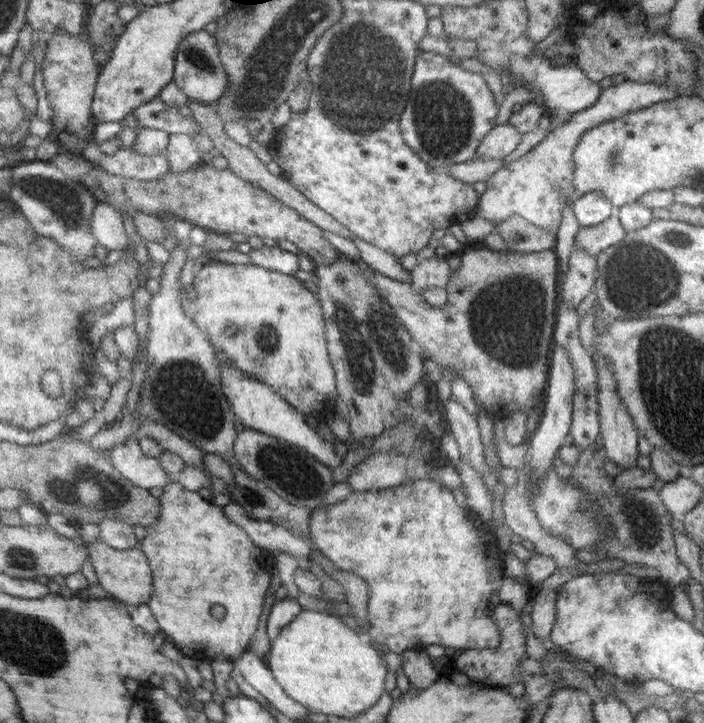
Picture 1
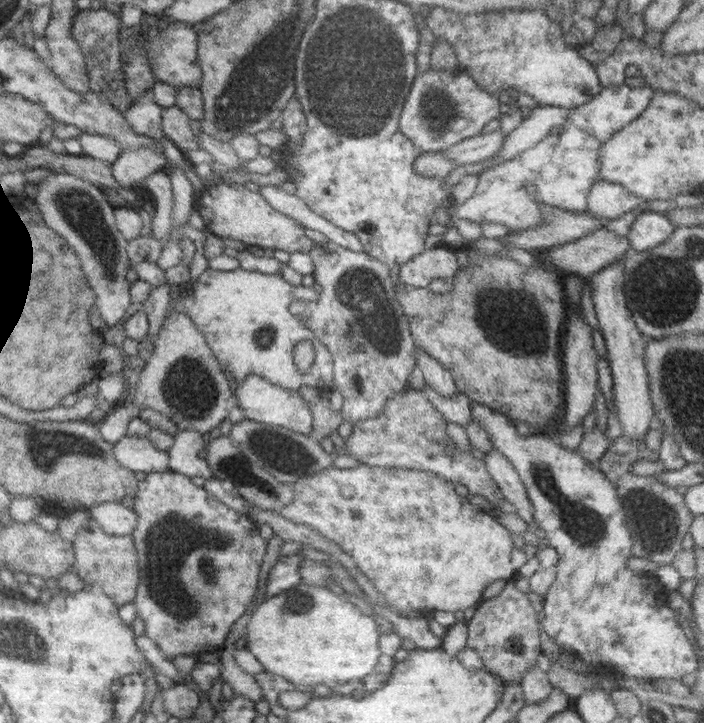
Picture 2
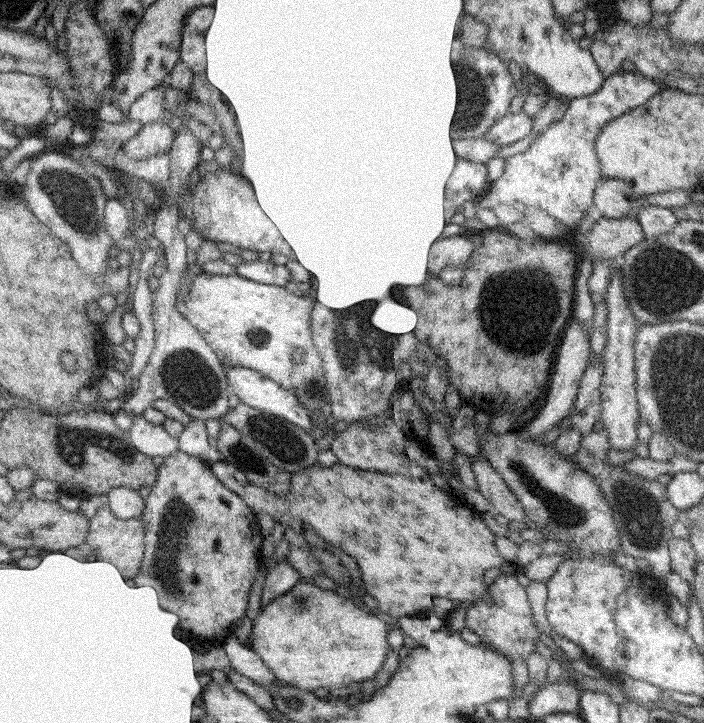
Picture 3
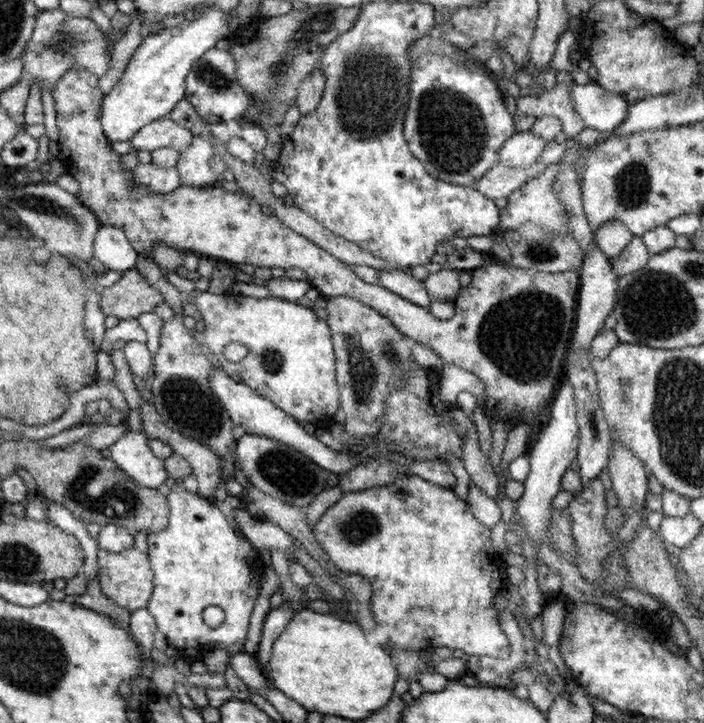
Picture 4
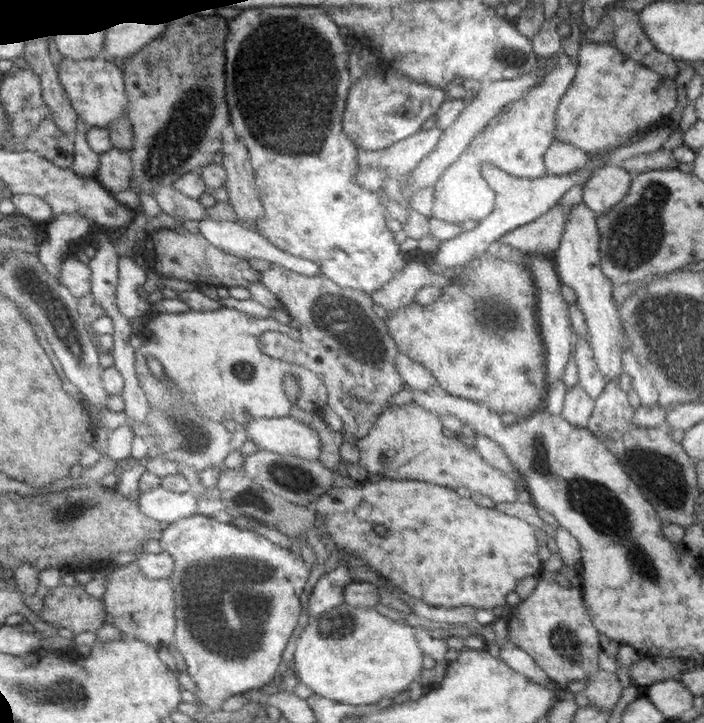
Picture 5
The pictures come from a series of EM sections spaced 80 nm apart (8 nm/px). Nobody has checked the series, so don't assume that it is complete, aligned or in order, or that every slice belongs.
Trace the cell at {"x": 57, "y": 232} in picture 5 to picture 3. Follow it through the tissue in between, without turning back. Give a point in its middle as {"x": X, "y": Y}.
{"x": 156, "y": 138}

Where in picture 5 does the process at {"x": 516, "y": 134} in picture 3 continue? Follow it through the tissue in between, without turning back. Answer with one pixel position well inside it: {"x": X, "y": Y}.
{"x": 401, "y": 158}

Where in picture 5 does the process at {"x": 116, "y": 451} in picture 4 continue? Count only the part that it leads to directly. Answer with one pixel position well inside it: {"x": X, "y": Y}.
{"x": 161, "y": 504}

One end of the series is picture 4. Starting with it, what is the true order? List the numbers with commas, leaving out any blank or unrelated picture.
4, 1, 3, 2, 5

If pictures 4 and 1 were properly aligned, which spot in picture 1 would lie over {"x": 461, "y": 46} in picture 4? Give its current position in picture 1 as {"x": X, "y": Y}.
{"x": 455, "y": 39}

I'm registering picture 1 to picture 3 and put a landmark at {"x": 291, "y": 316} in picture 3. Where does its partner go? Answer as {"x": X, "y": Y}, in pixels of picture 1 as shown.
{"x": 297, "y": 308}

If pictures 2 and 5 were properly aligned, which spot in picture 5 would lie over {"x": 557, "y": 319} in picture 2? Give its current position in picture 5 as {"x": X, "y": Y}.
{"x": 532, "y": 295}

